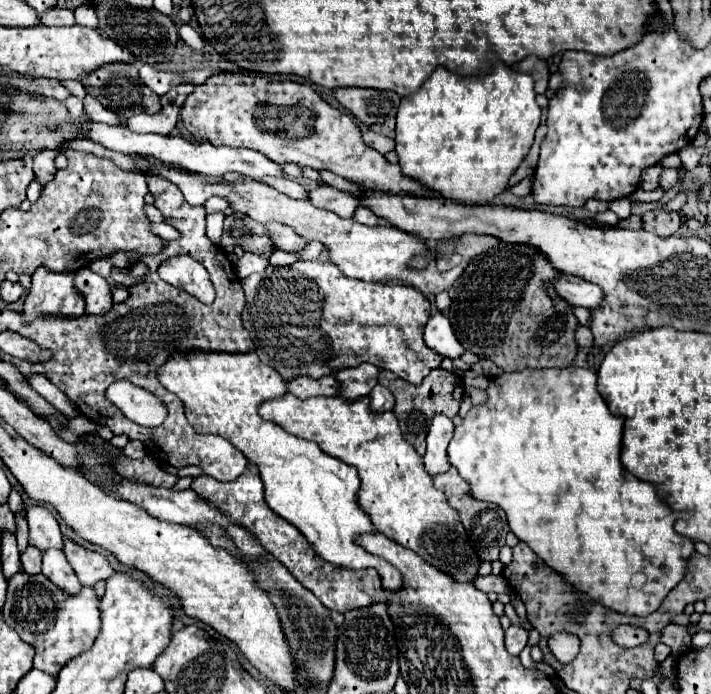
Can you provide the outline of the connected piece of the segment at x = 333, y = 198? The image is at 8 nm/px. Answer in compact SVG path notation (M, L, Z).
M327 184L311 188L307 192L307 200L313 206L317 206L321 210L335 212L337 216L343 216L343 218L351 218L355 208L359 206L355 196L351 196L349 192L341 192L341 190L333 188L333 186L327 186Z

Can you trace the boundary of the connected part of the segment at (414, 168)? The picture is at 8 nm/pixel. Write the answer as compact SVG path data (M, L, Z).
M495 62L495 68L487 76L467 78L451 74L447 68L437 68L415 94L401 100L397 110L395 152L399 156L401 172L403 176L423 184L427 190L449 200L469 204L493 202L493 198L507 188L509 178L533 146L539 118L541 108L535 102L533 78L529 74L519 74L499 62Z

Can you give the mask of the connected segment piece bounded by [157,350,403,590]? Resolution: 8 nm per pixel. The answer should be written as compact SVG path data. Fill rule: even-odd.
M193 350L173 352L157 370L159 382L183 402L185 416L195 432L223 436L243 452L249 462L257 464L269 508L299 528L323 560L351 570L375 568L385 590L399 590L403 584L399 570L355 544L357 534L373 532L369 516L357 504L359 476L355 468L327 456L315 442L295 438L275 422L267 422L257 414L265 400L279 398L287 392L283 378L273 368L263 366L255 352L229 354Z

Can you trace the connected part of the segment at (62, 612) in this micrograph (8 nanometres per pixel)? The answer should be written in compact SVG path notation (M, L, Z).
M17 572L9 580L7 602L1 614L5 622L17 630L19 638L35 648L35 668L57 676L69 660L89 650L97 640L101 630L101 612L97 606L99 600L93 588L81 588L79 596L67 596L43 574L27 576L27 572Z

